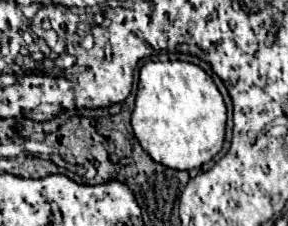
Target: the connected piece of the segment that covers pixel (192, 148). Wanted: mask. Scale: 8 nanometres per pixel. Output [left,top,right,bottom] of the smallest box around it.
[131,61,225,171]

